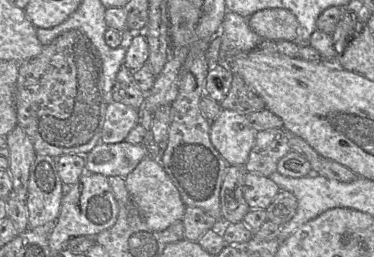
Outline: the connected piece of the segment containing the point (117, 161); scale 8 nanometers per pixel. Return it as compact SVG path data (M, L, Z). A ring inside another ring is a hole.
M127 141L118 143L99 142L86 157L85 171L102 174L106 177L121 176L125 178L139 162L149 155L141 144L130 144ZM103 151L109 151L112 159L104 163L96 163L94 158Z

